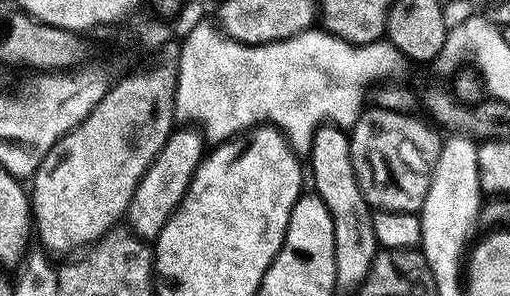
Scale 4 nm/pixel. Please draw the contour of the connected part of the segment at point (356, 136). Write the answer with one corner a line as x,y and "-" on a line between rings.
373,107
350,129
354,174
366,202
375,211
419,214
424,210
445,137
427,119
420,119
419,115

